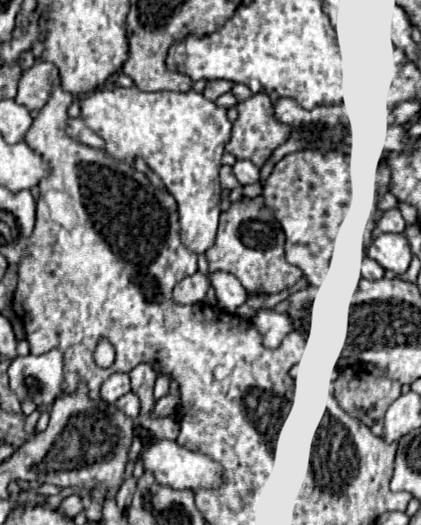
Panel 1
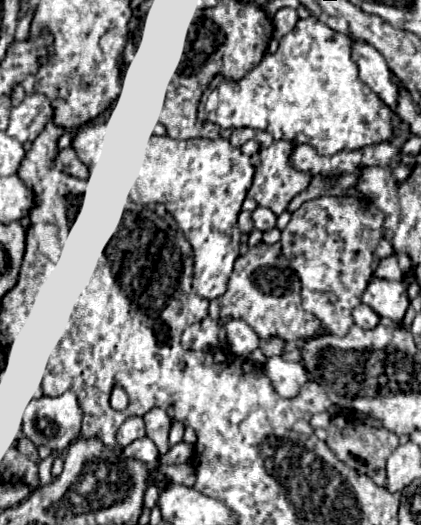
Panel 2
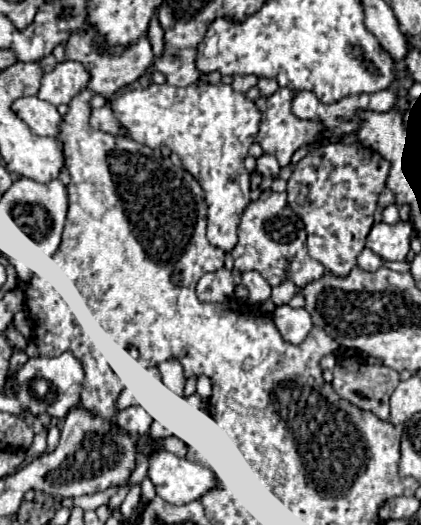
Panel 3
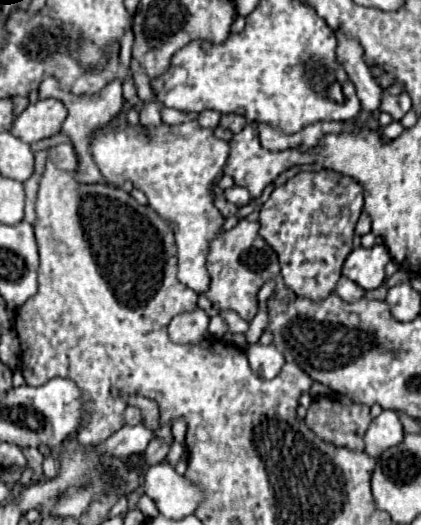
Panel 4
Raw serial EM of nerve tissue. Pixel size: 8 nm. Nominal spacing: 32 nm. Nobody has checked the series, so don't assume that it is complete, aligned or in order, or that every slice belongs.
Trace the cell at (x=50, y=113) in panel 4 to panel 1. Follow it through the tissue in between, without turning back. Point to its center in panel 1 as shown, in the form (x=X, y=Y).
(x=34, y=88)

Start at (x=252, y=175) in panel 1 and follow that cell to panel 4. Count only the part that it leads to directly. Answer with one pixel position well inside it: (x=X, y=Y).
(x=239, y=196)

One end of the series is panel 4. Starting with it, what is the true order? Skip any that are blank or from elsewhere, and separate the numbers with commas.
4, 3, 2, 1

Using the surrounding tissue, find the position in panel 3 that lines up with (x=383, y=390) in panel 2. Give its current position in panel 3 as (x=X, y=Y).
(x=384, y=328)

